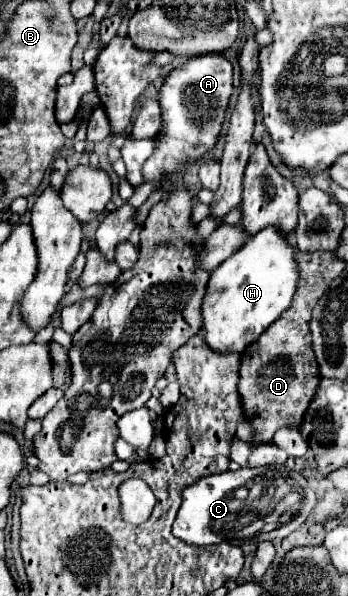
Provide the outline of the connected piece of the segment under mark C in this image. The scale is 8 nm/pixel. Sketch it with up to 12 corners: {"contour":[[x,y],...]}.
{"contour":[[285,466],[205,476],[183,490],[173,534],[245,544],[297,490]]}

